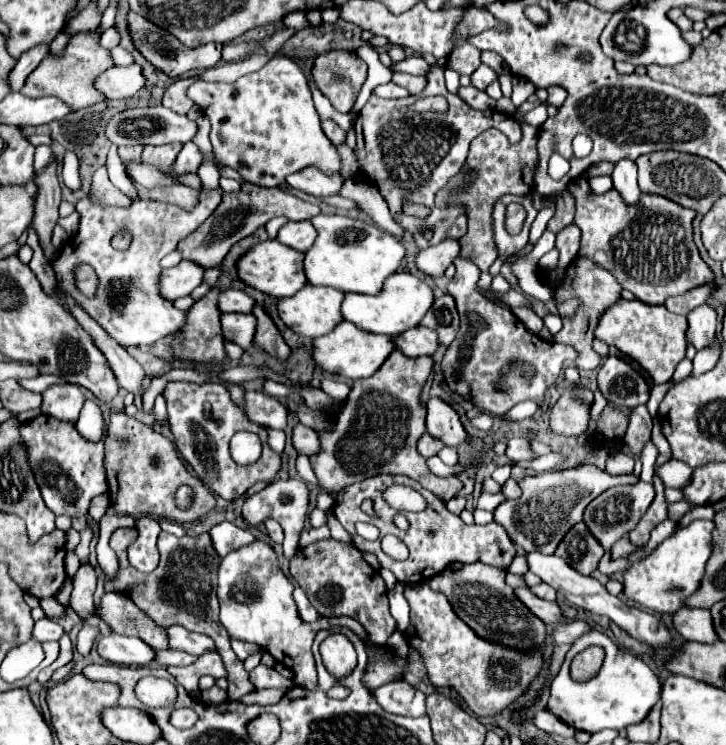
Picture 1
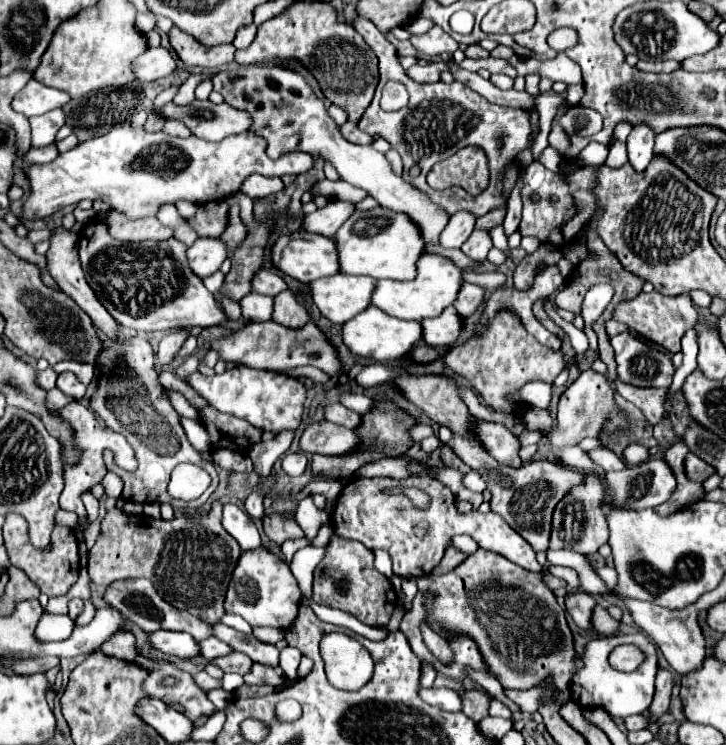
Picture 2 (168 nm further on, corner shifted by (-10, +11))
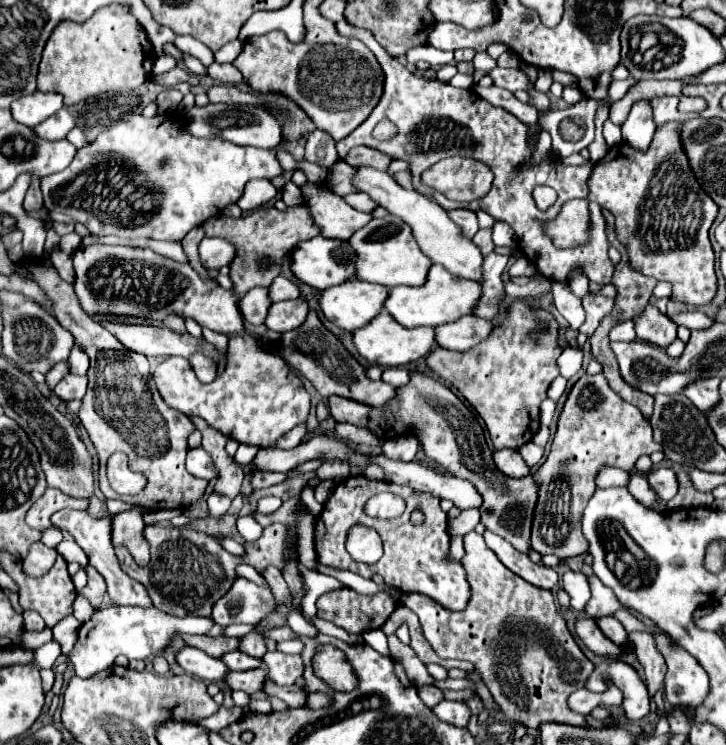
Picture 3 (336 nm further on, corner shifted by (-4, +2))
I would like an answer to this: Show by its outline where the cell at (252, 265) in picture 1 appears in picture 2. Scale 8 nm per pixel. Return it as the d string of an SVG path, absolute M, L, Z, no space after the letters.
M304 229L296 231L294 235L280 237L272 249L272 261L280 271L284 271L286 275L290 275L302 283L312 283L320 277L338 273L338 249L334 245L334 239L322 237L322 235L304 231Z

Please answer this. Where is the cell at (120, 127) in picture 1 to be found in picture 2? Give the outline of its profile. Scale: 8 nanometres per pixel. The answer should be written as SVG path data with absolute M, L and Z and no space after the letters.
M192 101L186 107L168 103L160 117L164 119L182 119L186 127L206 141L220 141L230 135L246 133L250 129L250 113L234 109L226 103L214 105L212 101Z

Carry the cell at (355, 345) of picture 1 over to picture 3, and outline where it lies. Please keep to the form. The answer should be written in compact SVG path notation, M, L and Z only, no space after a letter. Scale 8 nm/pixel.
M380 312L372 322L362 326L360 330L352 332L352 342L362 358L366 358L370 364L378 364L382 368L390 366L404 366L410 364L422 356L426 356L434 348L434 328L420 326L420 328L402 328L390 314Z

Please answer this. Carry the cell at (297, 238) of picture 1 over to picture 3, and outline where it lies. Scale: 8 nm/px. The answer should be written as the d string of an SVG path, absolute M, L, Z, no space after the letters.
M306 160L294 162L290 168L292 168L292 170L302 170L302 172L308 176L308 186L302 186L302 196L304 196L304 200L306 200L306 206L308 206L310 216L312 216L312 220L314 220L314 226L320 230L320 234L322 234L324 238L348 240L348 236L352 236L352 232L356 232L360 226L364 226L366 222L372 220L370 214L364 214L364 212L354 210L354 208L348 206L340 196L336 196L336 194L332 194L332 192L328 190L328 186L324 184L324 180L320 180L322 174L326 172L324 168L316 166L316 164L310 164L310 162L306 162Z

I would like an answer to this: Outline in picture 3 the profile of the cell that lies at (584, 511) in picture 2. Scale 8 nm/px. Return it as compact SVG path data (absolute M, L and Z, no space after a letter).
M584 374L572 386L572 390L566 398L566 404L558 418L558 430L556 430L550 454L548 454L546 462L536 472L536 478L540 478L542 488L540 488L540 504L536 506L536 518L532 524L532 548L536 552L540 552L542 556L556 554L560 560L586 554L588 540L582 534L582 512L596 488L594 478L598 474L598 468L602 464L610 464L610 466L618 466L618 468L630 472L642 454L650 456L652 452L660 452L660 450L662 450L662 446L654 442L652 428L648 422L644 422L640 410L636 410L636 406L624 402L616 392L612 392L612 388L608 386L608 382L604 380L602 374L596 374L596 376Z

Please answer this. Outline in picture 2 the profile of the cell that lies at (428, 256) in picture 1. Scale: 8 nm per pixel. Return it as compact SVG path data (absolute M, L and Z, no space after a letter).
M456 211L440 235L440 245L446 249L460 249L474 231L474 223L476 217L470 211Z

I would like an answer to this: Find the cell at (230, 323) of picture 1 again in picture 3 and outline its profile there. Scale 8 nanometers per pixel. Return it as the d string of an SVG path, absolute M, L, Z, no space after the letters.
M252 288L244 298L240 298L238 308L240 308L240 314L242 314L244 322L262 324L270 304L272 302L268 300L268 290L266 288Z

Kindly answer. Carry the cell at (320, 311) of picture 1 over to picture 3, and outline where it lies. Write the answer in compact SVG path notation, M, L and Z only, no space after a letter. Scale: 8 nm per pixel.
M348 280L338 286L330 286L320 294L320 310L342 330L358 330L382 312L382 302L388 294L386 286L370 282Z

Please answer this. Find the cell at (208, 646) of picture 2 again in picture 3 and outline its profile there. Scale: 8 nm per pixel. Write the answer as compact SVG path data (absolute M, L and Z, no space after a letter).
M238 650L228 652L228 654L222 654L220 660L222 660L230 670L250 670L250 668L258 668L258 666L262 666L262 660L248 658L246 654L240 654Z

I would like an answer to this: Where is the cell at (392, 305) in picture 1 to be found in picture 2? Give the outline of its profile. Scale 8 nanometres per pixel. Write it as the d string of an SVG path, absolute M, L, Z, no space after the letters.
M424 253L418 261L418 275L414 281L378 281L376 291L372 295L372 303L392 317L422 321L426 317L438 317L448 305L452 305L462 281L462 267L458 267L454 261L442 255Z

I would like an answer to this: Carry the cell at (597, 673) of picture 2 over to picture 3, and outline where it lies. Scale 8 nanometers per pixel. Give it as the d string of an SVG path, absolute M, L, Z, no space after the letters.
M604 660L594 668L590 678L586 680L586 690L602 694L606 690L604 680L600 678L602 674L608 674L612 682L622 690L624 694L622 708L628 720L640 720L650 712L650 696L646 684L630 664L622 660Z

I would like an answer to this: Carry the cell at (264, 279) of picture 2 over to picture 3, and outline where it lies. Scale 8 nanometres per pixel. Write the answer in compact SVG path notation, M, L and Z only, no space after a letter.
M278 276L270 286L268 286L268 294L270 294L270 300L276 302L276 300L292 300L296 298L300 292L298 292L298 286L282 276Z

